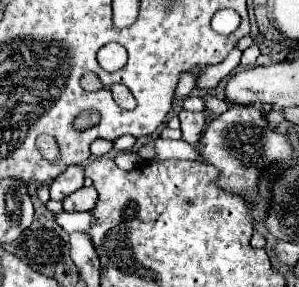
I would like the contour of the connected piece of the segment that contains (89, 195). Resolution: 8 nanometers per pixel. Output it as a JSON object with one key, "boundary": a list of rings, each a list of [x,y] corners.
{"boundary":[[[83,186],[63,200],[63,208],[67,212],[89,212],[95,206],[95,202],[97,202],[97,190]]]}

